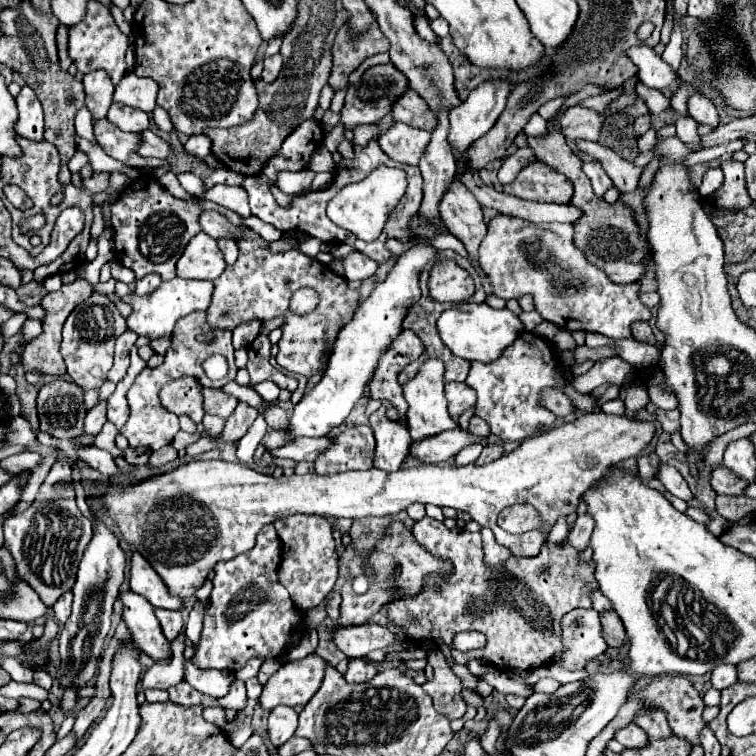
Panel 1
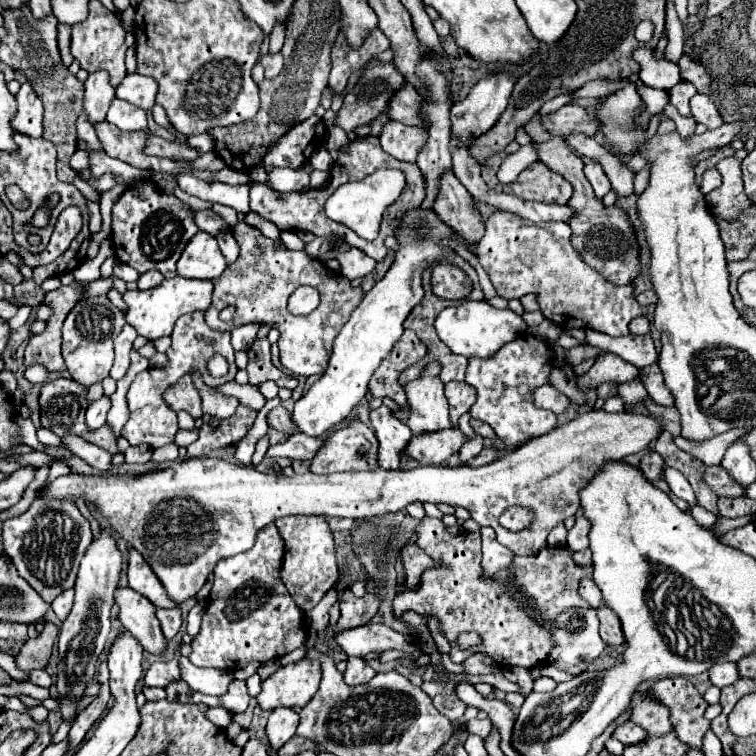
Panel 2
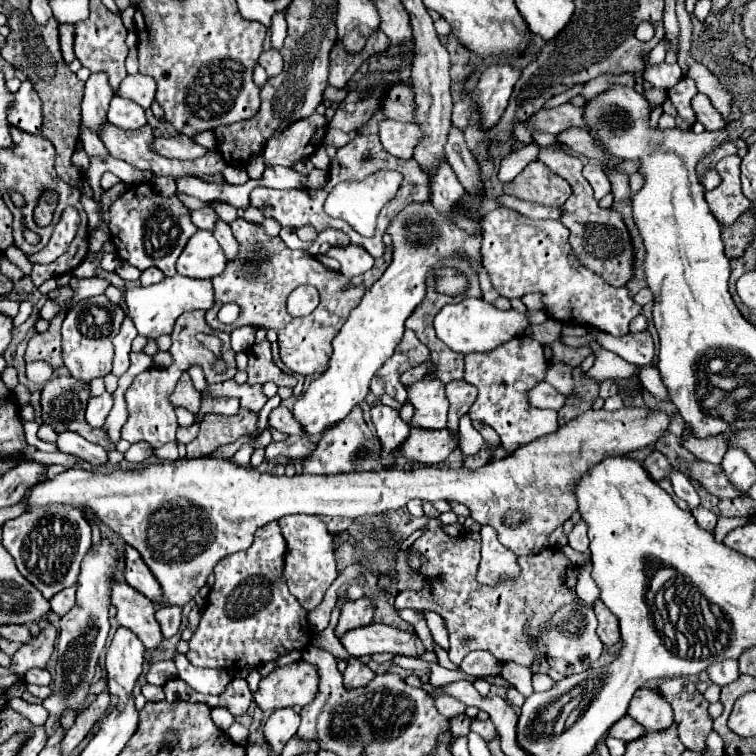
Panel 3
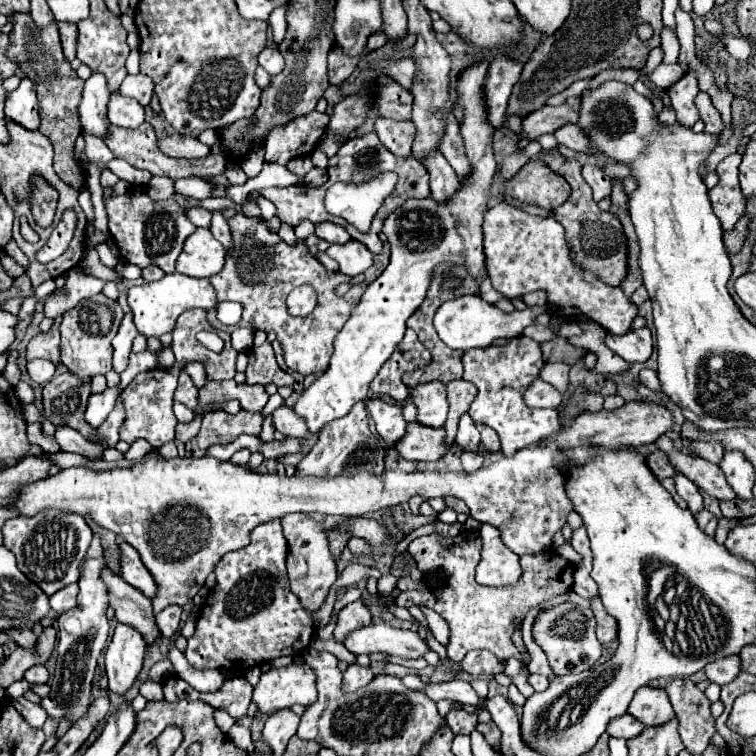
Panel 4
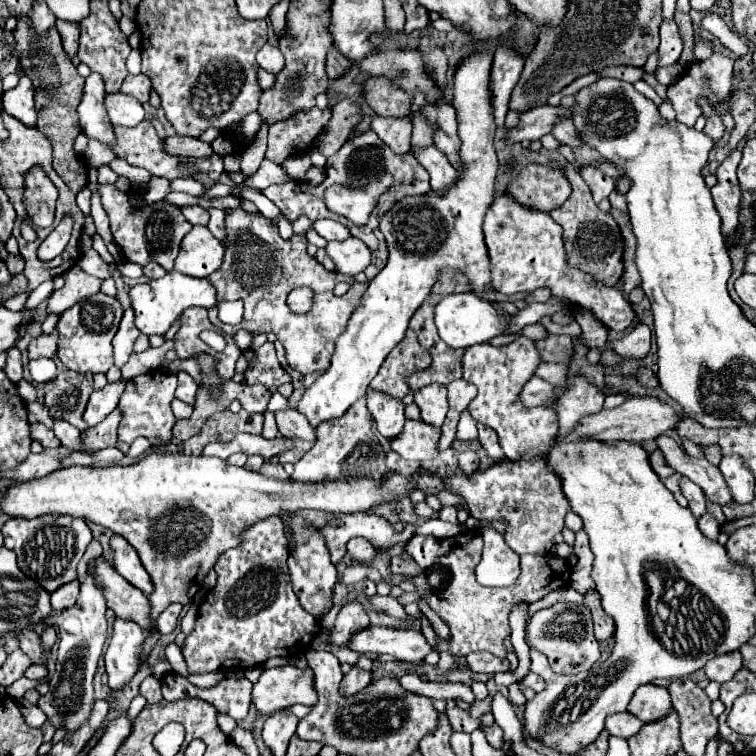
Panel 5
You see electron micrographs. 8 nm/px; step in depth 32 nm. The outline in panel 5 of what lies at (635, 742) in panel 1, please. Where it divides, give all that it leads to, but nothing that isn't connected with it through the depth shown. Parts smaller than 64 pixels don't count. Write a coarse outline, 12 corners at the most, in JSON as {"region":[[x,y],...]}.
{"region":[[630,712],[612,714],[606,730],[620,738],[634,736],[642,728]]}

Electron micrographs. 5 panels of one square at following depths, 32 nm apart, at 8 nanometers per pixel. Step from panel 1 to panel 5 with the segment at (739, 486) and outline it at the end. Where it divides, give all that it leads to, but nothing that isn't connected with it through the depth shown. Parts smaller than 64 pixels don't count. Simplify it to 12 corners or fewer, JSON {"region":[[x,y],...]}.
{"region":[[670,436],[656,438],[676,472],[720,506],[732,502],[722,472],[688,456]]}

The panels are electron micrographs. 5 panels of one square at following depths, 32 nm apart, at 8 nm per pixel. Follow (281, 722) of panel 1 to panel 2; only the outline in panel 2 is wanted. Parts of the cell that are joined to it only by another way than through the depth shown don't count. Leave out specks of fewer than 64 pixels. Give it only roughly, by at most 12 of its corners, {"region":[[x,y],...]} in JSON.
{"region":[[272,710],[266,736],[280,750],[296,734],[298,714]]}

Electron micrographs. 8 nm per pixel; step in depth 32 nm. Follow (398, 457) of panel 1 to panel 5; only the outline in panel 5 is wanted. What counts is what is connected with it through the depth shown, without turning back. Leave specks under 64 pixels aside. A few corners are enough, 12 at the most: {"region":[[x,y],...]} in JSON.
{"region":[[368,388],[368,410],[390,442],[404,428],[404,404]]}

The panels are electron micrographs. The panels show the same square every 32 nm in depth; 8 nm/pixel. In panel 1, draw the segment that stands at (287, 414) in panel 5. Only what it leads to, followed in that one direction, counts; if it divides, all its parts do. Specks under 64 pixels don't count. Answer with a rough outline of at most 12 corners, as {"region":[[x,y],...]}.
{"region":[[280,406],[264,410],[268,428],[288,430],[288,416]]}

